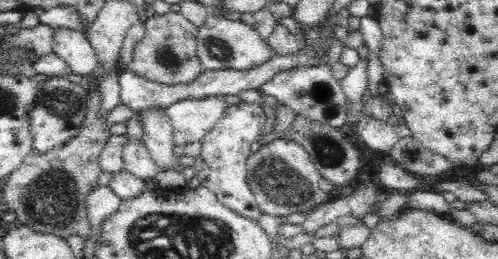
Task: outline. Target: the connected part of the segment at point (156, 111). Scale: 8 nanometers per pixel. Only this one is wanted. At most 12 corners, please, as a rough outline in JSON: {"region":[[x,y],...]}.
{"region":[[150,105],[135,118],[158,169],[174,167],[173,128],[166,107]]}

